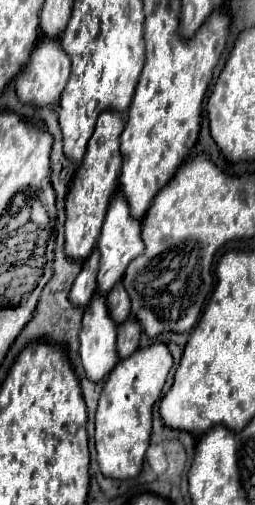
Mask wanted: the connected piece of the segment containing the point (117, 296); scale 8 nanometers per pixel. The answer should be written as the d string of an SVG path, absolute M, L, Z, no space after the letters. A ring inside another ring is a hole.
M117 283L117 287L113 287L113 291L105 295L105 299L107 299L107 307L115 323L121 323L129 317L129 295L123 283Z

